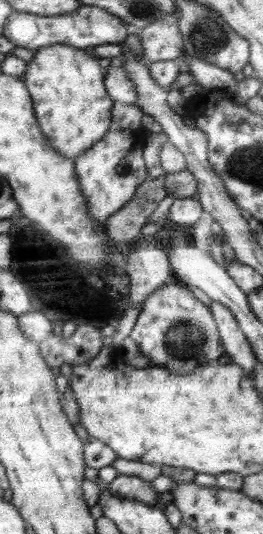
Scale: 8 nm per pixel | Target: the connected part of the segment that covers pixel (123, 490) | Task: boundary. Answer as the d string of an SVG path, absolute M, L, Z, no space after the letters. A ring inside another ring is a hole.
M117 474L109 484L110 492L116 497L140 501L147 505L158 502L158 492L146 481L137 476Z

